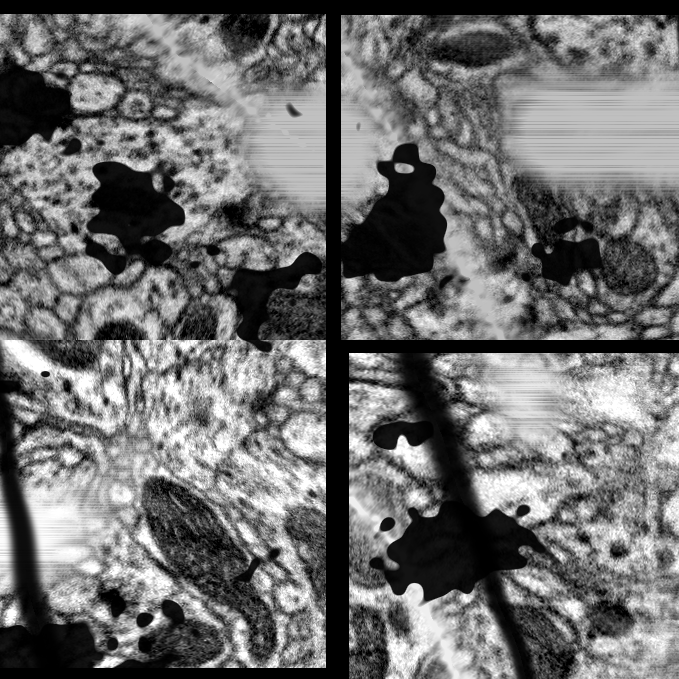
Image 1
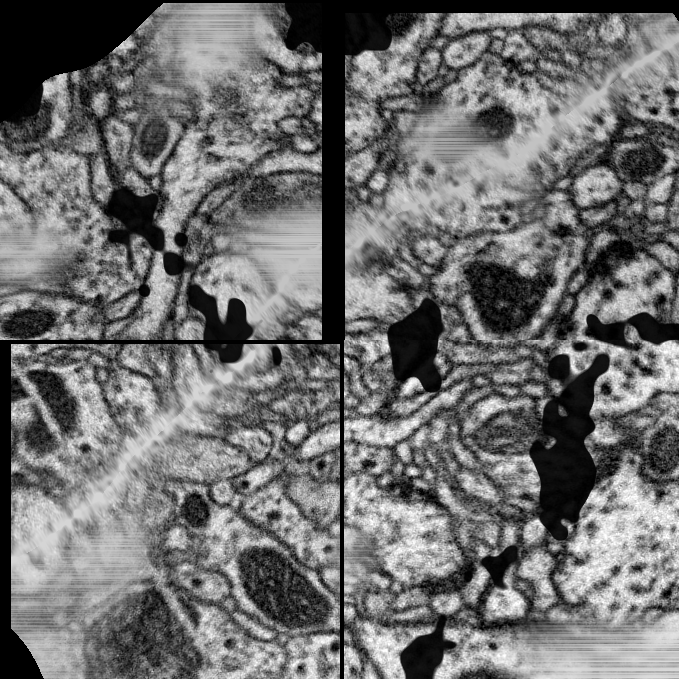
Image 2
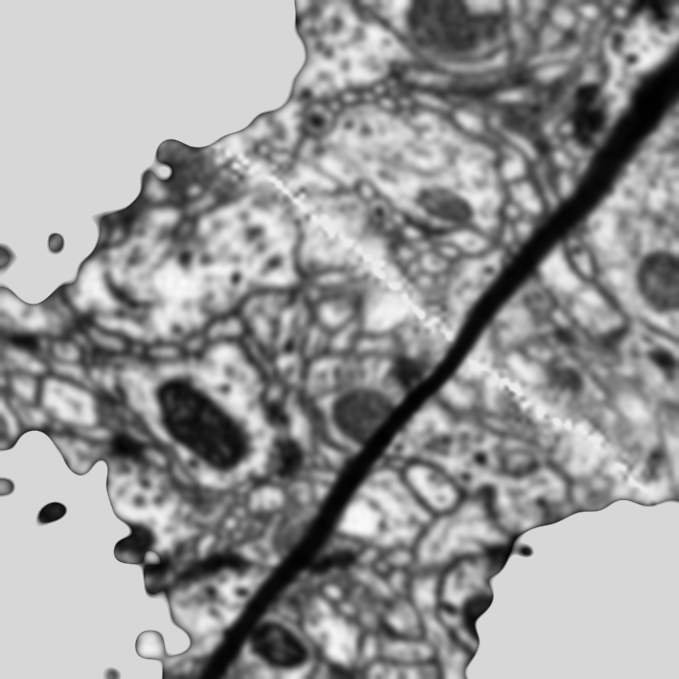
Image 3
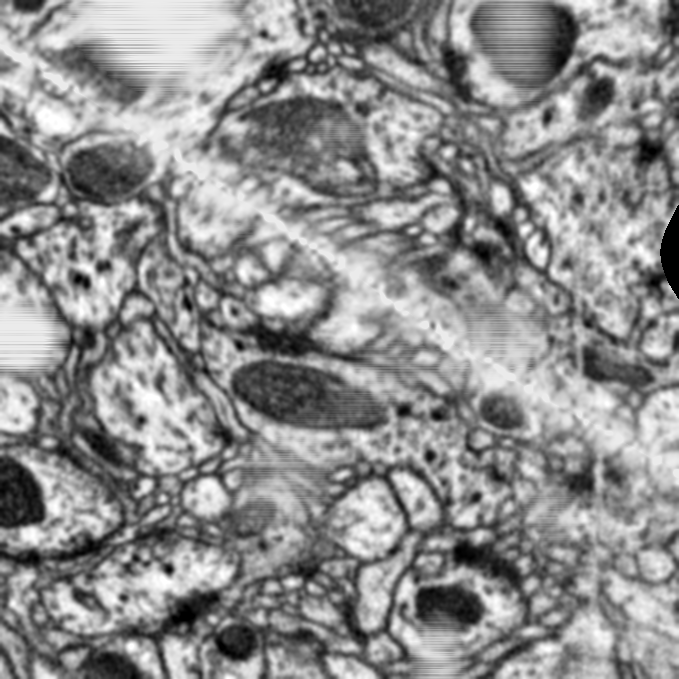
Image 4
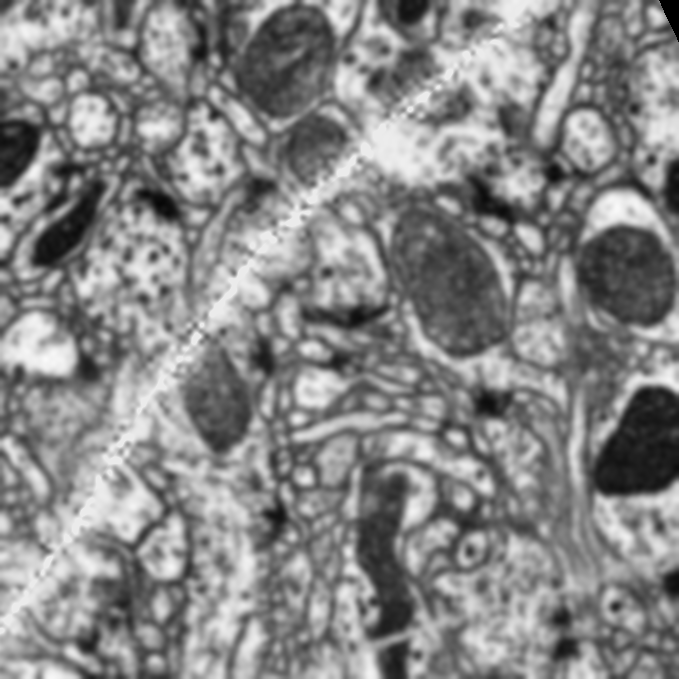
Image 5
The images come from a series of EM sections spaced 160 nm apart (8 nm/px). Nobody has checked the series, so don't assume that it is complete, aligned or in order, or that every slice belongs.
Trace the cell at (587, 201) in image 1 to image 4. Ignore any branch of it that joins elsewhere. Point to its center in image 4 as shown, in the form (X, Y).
(211, 215)

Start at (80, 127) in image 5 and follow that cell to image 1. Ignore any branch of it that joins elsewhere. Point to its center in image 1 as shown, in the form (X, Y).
(94, 93)

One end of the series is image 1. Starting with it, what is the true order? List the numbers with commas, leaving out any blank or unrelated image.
1, 2, 3, 4, 5

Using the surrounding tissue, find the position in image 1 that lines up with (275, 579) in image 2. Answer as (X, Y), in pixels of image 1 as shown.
(197, 554)

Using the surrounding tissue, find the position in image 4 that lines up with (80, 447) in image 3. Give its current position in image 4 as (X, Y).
(16, 452)

